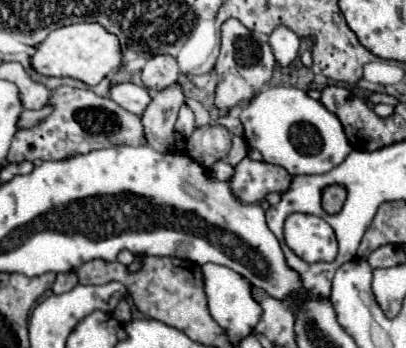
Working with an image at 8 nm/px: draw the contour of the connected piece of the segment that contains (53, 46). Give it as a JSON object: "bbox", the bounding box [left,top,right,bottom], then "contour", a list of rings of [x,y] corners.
{"bbox":[32,22,122,86],"contour":[[[82,22],[72,26],[62,26],[36,46],[36,54],[32,56],[34,68],[44,76],[68,76],[82,80],[88,86],[96,86],[102,78],[110,74],[110,70],[122,64],[120,40],[112,32],[106,32],[98,22]]]}

